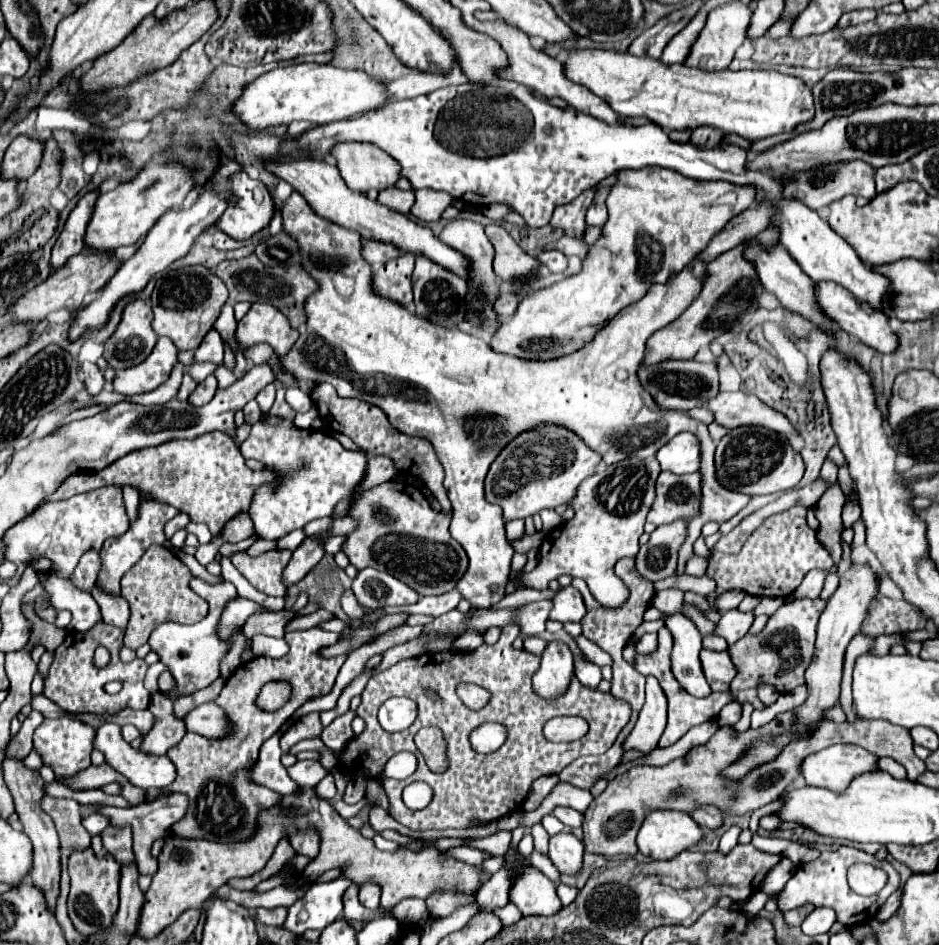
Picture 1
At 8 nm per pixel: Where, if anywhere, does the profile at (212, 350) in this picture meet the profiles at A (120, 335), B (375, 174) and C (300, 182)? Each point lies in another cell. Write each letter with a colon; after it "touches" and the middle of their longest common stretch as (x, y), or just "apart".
A: apart
B: apart
C: apart

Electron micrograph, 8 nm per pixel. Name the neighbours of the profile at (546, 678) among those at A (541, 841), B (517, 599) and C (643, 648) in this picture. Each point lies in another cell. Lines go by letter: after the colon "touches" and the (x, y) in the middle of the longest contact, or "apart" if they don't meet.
A: apart
B: apart
C: apart

